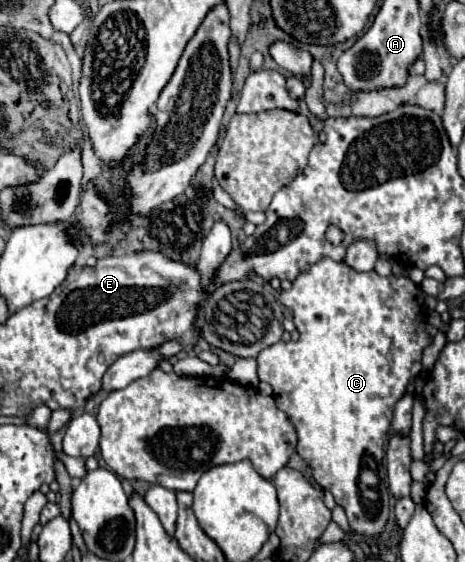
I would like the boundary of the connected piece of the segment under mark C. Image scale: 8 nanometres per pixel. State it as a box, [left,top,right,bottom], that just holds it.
[257,258,431,538]

